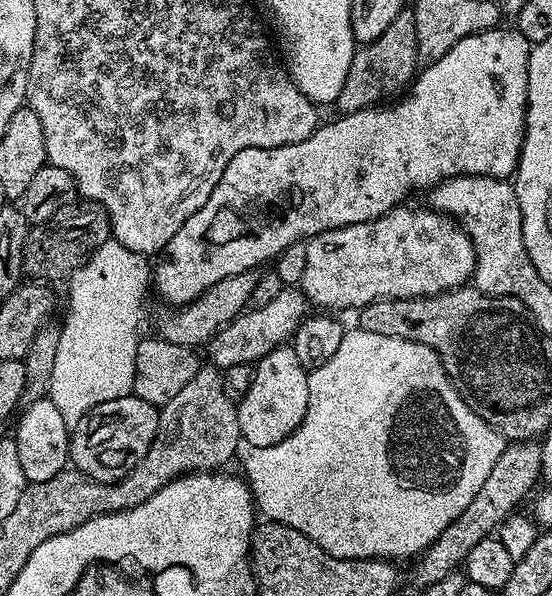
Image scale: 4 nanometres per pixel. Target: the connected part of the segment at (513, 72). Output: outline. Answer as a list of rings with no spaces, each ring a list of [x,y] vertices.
[[[494,28],[492,30],[483,30],[479,34],[468,34],[466,38],[463,40],[459,40],[459,44],[455,44],[455,48],[451,48],[446,54],[443,55],[442,58],[438,58],[436,60],[430,61],[428,64],[429,67],[426,68],[425,71],[422,69],[420,71],[419,77],[412,83],[411,91],[413,90],[413,95],[410,96],[406,102],[401,102],[398,106],[393,106],[390,110],[381,110],[382,108],[370,108],[367,110],[357,110],[353,114],[346,114],[344,116],[338,117],[338,122],[329,122],[322,125],[318,128],[313,135],[307,140],[303,140],[302,142],[296,142],[295,144],[291,144],[290,146],[280,146],[279,148],[271,148],[268,150],[267,148],[247,148],[243,152],[239,152],[230,160],[229,167],[226,168],[223,173],[221,173],[221,177],[217,179],[215,185],[212,187],[211,193],[204,199],[205,207],[200,210],[200,208],[194,209],[192,213],[190,213],[188,220],[185,221],[184,224],[179,228],[179,232],[175,232],[175,236],[169,243],[167,243],[167,255],[169,254],[169,259],[166,260],[165,263],[162,264],[161,267],[156,267],[155,270],[155,286],[157,282],[157,290],[162,294],[163,297],[166,298],[169,302],[174,302],[177,305],[177,308],[184,308],[194,302],[197,301],[201,295],[206,294],[207,291],[212,288],[215,284],[219,284],[223,280],[227,280],[231,276],[235,276],[236,274],[241,274],[245,270],[251,270],[257,267],[260,267],[260,262],[265,262],[268,258],[273,258],[276,254],[278,256],[284,255],[286,251],[290,248],[296,247],[298,245],[300,238],[305,238],[304,240],[312,240],[317,237],[318,234],[322,234],[323,232],[327,232],[328,230],[334,230],[335,228],[339,228],[340,226],[350,226],[351,224],[359,224],[360,222],[371,222],[375,218],[382,218],[385,214],[388,214],[391,210],[396,210],[398,207],[402,205],[401,202],[405,197],[408,196],[412,190],[421,190],[424,191],[426,188],[432,188],[437,185],[438,182],[444,182],[446,178],[458,178],[461,174],[486,174],[487,176],[491,176],[492,178],[504,178],[508,179],[510,175],[514,173],[517,169],[517,163],[521,161],[522,154],[522,143],[526,138],[526,119],[527,119],[527,111],[529,108],[529,56],[531,53],[531,43],[529,43],[526,38],[522,34],[517,33],[516,29],[509,28],[509,30],[501,30],[502,28]]]

